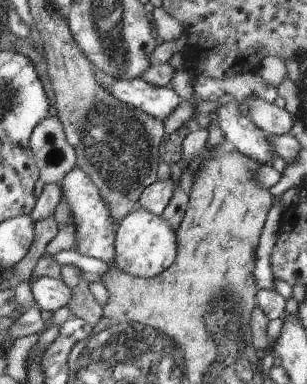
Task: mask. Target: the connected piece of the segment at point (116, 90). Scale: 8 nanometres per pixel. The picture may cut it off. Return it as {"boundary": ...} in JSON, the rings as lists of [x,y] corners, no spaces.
{"boundary":[[[141,76],[133,79],[117,77],[111,85],[102,86],[115,98],[149,115],[155,115],[157,119],[167,119],[182,101],[180,95],[170,86],[153,87],[147,81],[143,81]]]}

